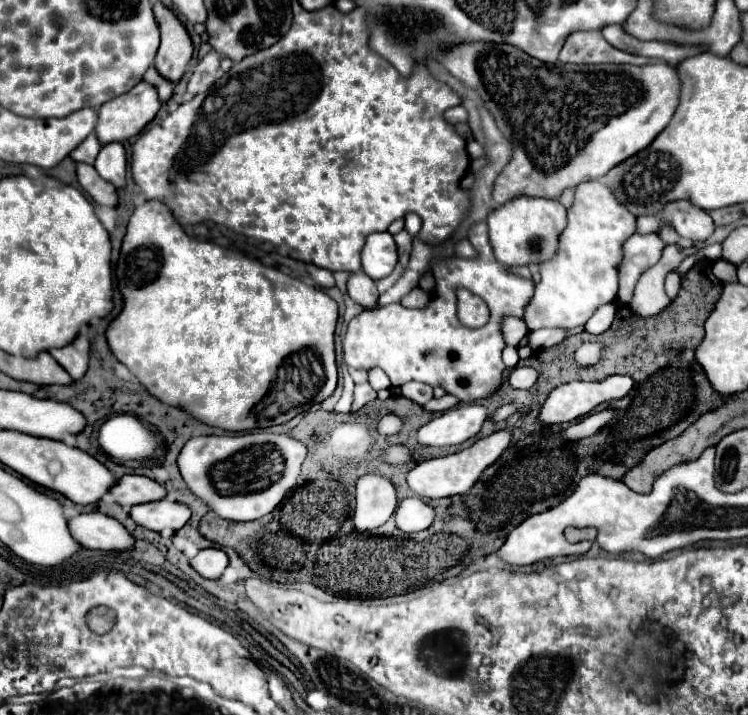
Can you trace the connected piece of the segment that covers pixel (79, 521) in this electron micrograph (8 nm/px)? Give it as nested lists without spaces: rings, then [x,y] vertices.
[[[99,512],[79,514],[69,520],[69,526],[75,540],[83,542],[85,548],[105,552],[129,552],[135,548],[135,538],[111,516]]]

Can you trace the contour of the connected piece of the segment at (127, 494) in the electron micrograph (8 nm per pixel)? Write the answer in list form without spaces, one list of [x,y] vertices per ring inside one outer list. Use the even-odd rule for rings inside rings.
[[[129,474],[129,476],[123,476],[123,480],[117,482],[117,486],[113,486],[109,494],[121,506],[125,506],[125,504],[135,506],[135,504],[163,500],[167,496],[167,490],[147,476]]]

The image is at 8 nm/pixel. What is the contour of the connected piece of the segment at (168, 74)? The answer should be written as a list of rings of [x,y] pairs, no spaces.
[[[161,2],[153,6],[153,12],[161,32],[161,46],[155,56],[155,68],[165,80],[177,84],[183,78],[185,66],[193,56],[191,38],[183,24],[175,18],[175,14],[167,10]]]

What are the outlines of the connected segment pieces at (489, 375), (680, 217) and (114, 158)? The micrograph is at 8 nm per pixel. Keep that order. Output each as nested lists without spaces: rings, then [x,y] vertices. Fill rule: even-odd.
[[[485,222],[471,226],[469,242],[479,252],[479,258],[447,258],[433,262],[437,288],[427,308],[411,310],[403,306],[383,306],[351,318],[343,338],[345,364],[349,368],[381,368],[391,378],[393,386],[403,386],[411,380],[441,386],[461,402],[481,400],[499,390],[505,370],[501,360],[501,350],[505,348],[501,322],[505,316],[523,318],[525,306],[533,298],[533,282],[509,274],[507,268],[495,262]],[[457,288],[467,288],[487,302],[491,318],[485,326],[467,328],[459,322],[455,304]]]
[[[687,200],[669,202],[659,214],[637,218],[639,234],[659,232],[663,226],[673,226],[679,236],[689,240],[707,240],[715,230],[713,218]]]
[[[115,142],[111,146],[103,146],[95,160],[95,168],[101,174],[101,178],[111,182],[115,188],[125,188],[127,160],[125,160],[123,144]]]

